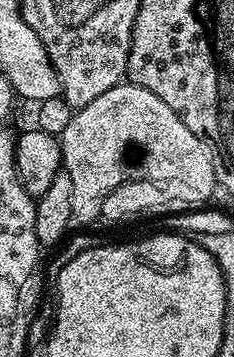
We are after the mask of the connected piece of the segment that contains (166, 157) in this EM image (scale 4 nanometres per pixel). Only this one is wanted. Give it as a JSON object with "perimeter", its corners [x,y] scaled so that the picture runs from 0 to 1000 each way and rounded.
{"perimeter":[[[526,230],[491,241],[479,252],[444,252],[444,263],[427,263],[427,275],[393,275],[393,286],[376,286],[376,297],[329,305],[312,317],[303,339],[256,378],[256,401],[265,409],[265,465],[291,487],[291,499],[308,499],[308,599],[329,625],[402,633],[415,616],[521,616],[534,605],[573,605],[585,594],[624,594],[637,583],[701,583],[718,571],[765,571],[756,580],[778,588],[846,588],[868,577],[893,574],[897,560],[915,549],[915,527],[923,538],[923,507],[915,499],[915,429],[897,423],[897,406],[880,395],[838,387],[838,375],[821,375],[821,364],[803,364],[803,353],[786,353],[786,342],[769,342],[769,331],[718,297],[701,297],[701,286],[684,286],[684,275],[667,275],[667,263],[650,263],[650,252],[615,252],[598,241],[551,230]]]}

